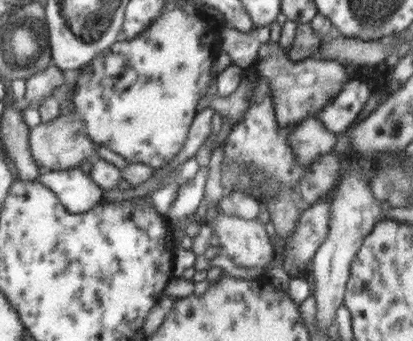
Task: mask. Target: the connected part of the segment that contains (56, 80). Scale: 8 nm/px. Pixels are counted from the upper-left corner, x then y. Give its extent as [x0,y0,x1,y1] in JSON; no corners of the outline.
[17,64,66,111]

